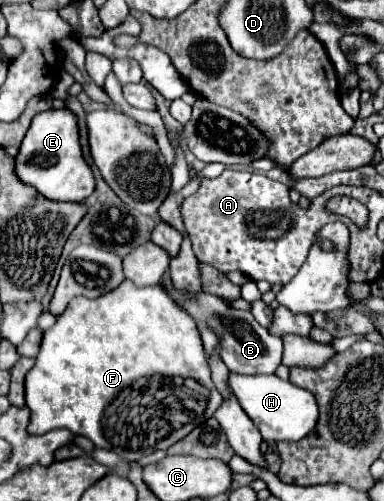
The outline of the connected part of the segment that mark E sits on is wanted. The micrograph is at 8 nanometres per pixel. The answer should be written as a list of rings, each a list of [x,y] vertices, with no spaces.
[[[50,109],[32,119],[32,125],[16,155],[16,177],[32,185],[50,201],[76,201],[82,203],[94,191],[94,175],[82,159],[78,143],[78,123],[72,111]]]

